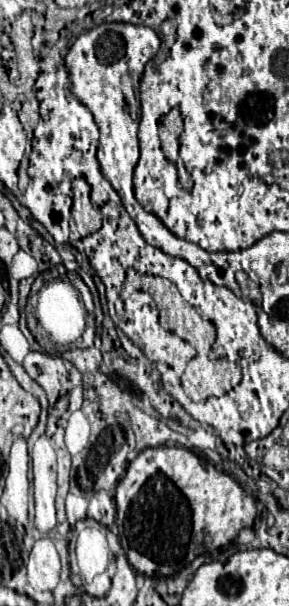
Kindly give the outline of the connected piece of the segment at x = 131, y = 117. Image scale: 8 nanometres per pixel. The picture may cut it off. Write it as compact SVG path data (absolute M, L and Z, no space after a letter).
M102 23L82 33L66 55L66 67L70 71L72 89L74 95L80 99L80 103L84 103L92 111L96 125L100 129L98 161L102 167L102 175L120 195L126 211L136 221L146 243L158 247L170 257L188 261L188 241L170 233L168 227L156 215L144 211L144 207L134 197L132 173L140 157L138 139L140 102L137 99L137 85L130 73L127 72L122 76L122 71L128 71L132 61L132 57L128 57L126 53L128 49L154 49L156 55L160 49L160 37L150 27L130 23Z

